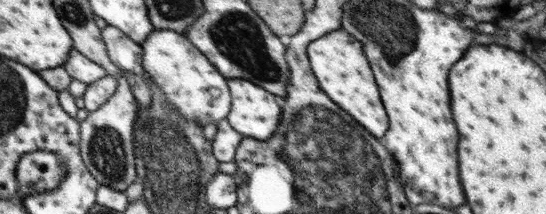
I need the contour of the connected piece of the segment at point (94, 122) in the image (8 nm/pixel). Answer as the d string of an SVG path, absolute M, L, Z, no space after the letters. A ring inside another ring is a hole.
M121 74L113 96L80 122L80 154L86 168L101 185L118 191L125 192L137 176L133 152L136 148L133 127L135 127L138 106L138 102L129 89L127 79Z

